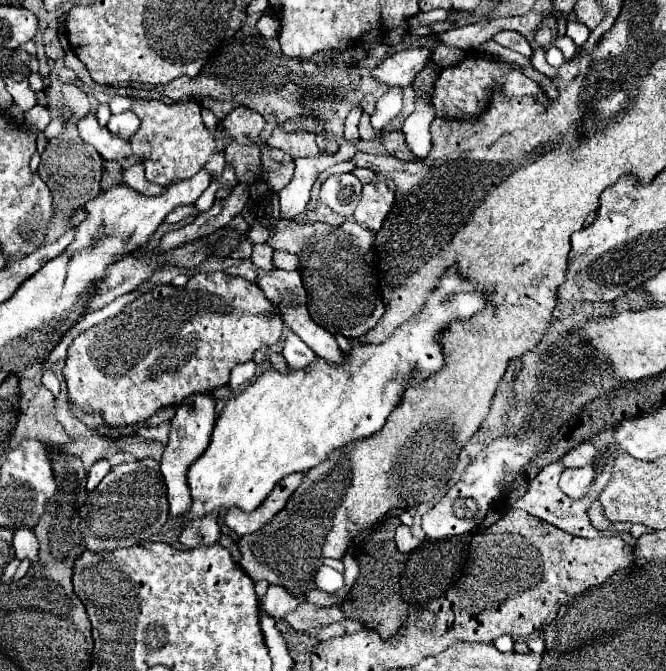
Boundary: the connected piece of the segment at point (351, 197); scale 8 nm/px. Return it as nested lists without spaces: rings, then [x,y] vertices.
[[[336,174],[322,184],[318,202],[330,206],[342,216],[352,216],[360,202],[360,190],[362,184],[354,174]]]

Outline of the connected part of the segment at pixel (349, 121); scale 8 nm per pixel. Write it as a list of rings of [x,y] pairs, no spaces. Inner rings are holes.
[[[356,106],[356,108],[352,108],[352,112],[350,112],[346,118],[344,125],[344,138],[346,140],[353,141],[360,138],[358,130],[360,114],[362,114],[362,108]]]

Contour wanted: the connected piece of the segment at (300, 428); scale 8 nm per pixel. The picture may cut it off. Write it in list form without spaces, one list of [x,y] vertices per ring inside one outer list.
[[[452,268],[442,276],[440,288],[434,290],[424,312],[420,312],[410,322],[402,324],[394,332],[394,336],[382,342],[380,346],[368,346],[368,344],[352,346],[350,354],[344,356],[342,366],[332,366],[326,360],[316,358],[314,368],[310,368],[310,372],[288,370],[286,374],[280,374],[274,368],[264,370],[256,378],[256,382],[252,382],[240,396],[228,400],[228,404],[224,406],[224,410],[216,420],[214,436],[208,448],[194,464],[190,464],[188,488],[192,496],[192,506],[182,514],[182,524],[186,526],[194,520],[204,518],[206,514],[226,512],[230,508],[252,512],[268,498],[274,486],[288,474],[308,472],[310,468],[324,462],[330,452],[342,448],[344,444],[376,434],[384,426],[388,414],[396,408],[406,380],[412,374],[418,376],[418,380],[424,380],[442,368],[444,356],[442,356],[442,346],[436,340],[438,334],[444,332],[452,320],[470,318],[472,312],[478,312],[484,306],[486,306],[486,292],[480,286],[462,280],[462,276],[458,276],[458,272]]]

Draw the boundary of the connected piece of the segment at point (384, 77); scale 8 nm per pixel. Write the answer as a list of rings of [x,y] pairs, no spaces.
[[[406,48],[394,52],[384,62],[372,68],[372,78],[386,84],[386,86],[400,86],[406,88],[412,84],[414,76],[430,62],[432,54],[426,48]]]

